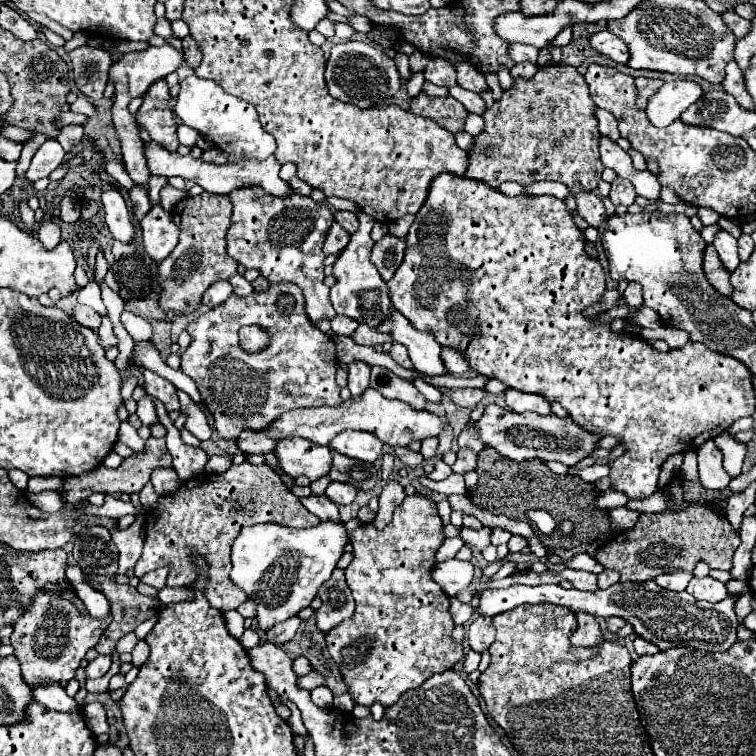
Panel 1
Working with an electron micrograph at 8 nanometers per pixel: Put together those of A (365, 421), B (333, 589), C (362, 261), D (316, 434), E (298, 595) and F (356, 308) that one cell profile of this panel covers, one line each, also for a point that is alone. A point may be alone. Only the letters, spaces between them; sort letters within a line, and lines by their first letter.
A D
B
C F
E

